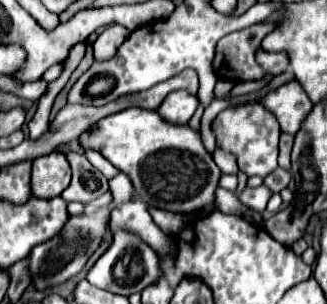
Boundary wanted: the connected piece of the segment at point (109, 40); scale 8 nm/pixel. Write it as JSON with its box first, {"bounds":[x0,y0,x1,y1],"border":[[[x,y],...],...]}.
{"bounds":[92,24,130,62],"border":[[[118,24],[108,26],[108,28],[98,36],[98,40],[92,44],[92,48],[94,48],[94,60],[98,62],[98,60],[108,60],[108,58],[112,58],[112,56],[118,52],[116,48],[126,40],[128,34],[130,34],[130,32],[124,30],[124,26],[118,26]]]}

